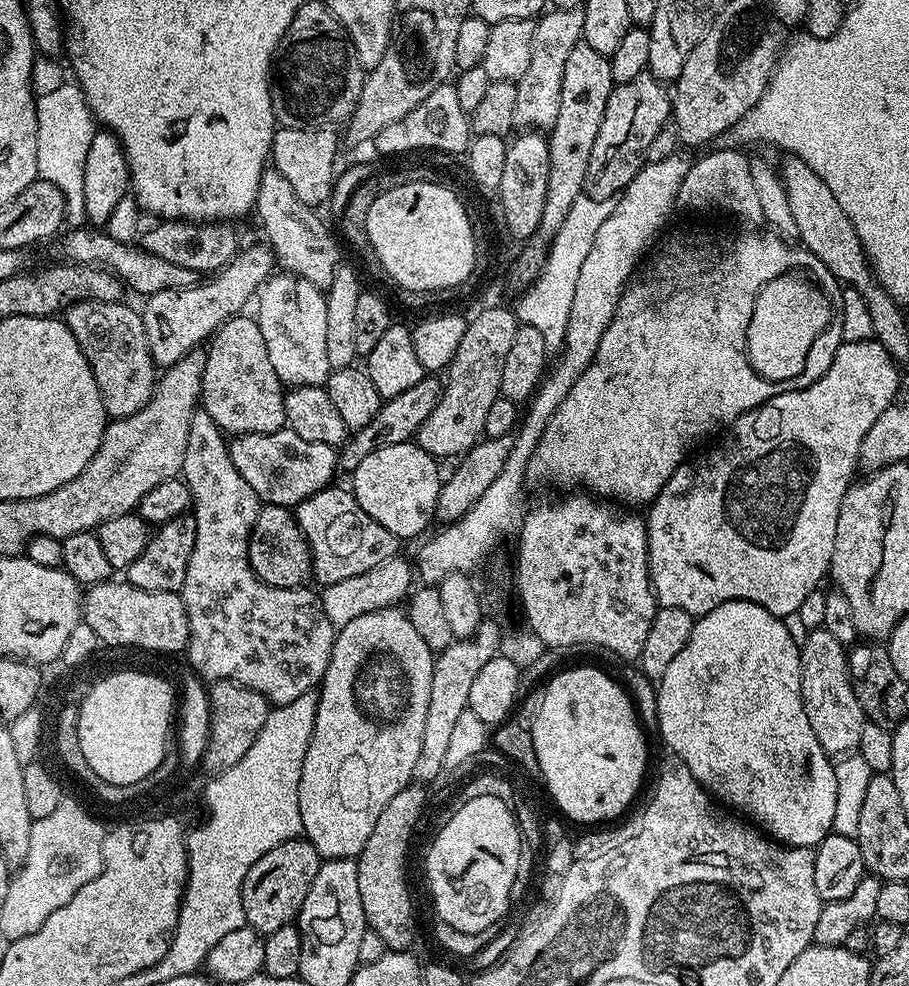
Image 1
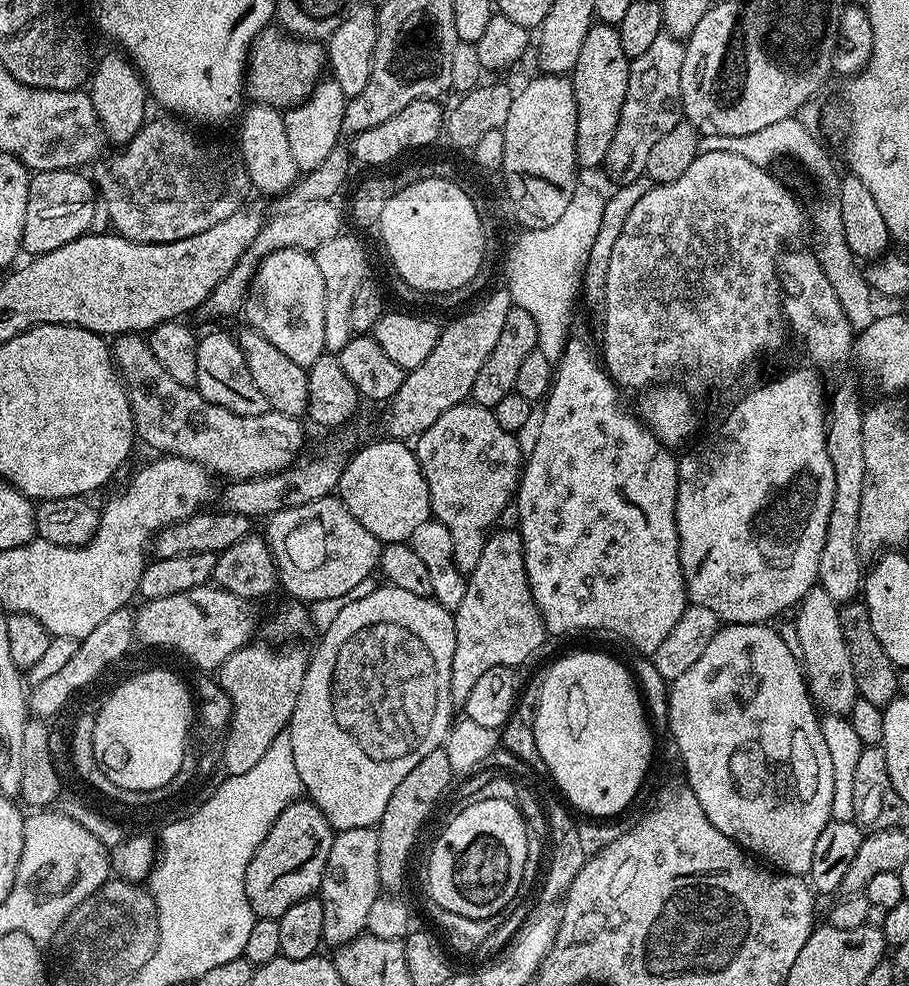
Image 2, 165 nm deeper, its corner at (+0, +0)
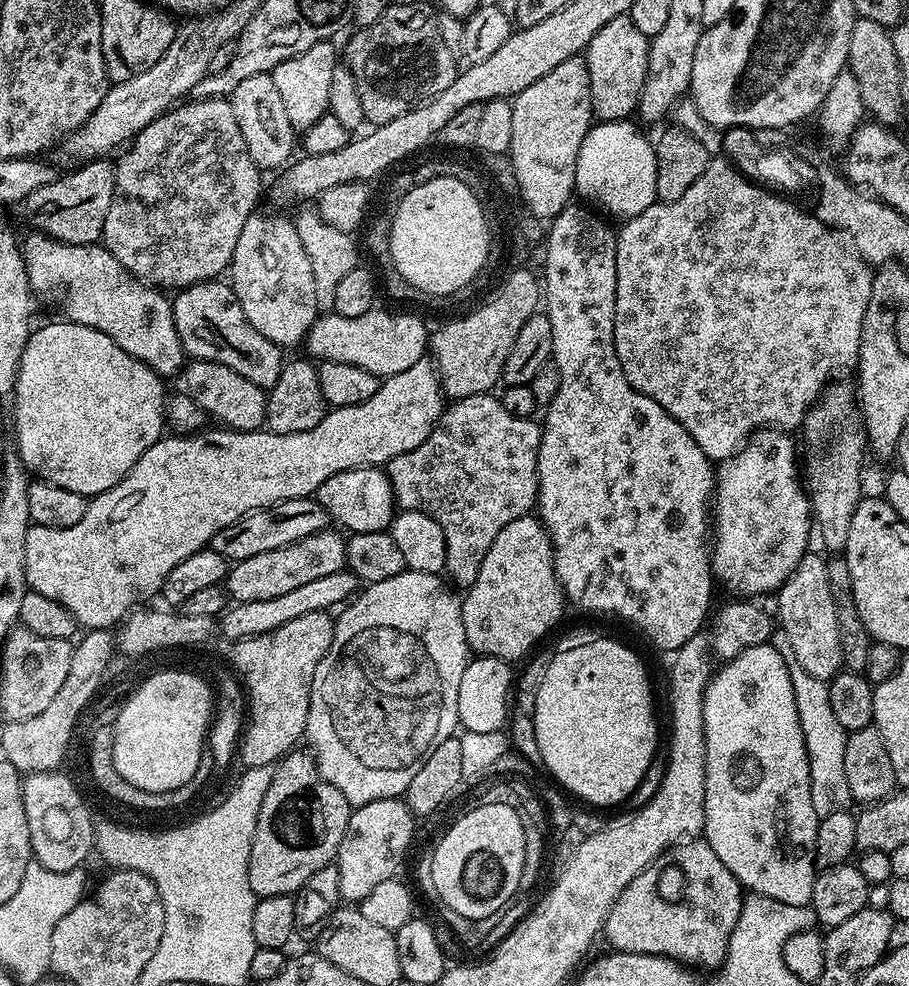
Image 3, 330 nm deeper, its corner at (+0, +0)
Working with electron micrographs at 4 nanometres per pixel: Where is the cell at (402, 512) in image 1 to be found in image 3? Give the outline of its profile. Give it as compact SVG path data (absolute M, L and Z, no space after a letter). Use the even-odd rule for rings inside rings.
M383 467L355 468L342 474L326 478L314 494L317 502L328 512L333 521L341 524L341 529L353 532L386 532L391 529L392 517L398 511L398 505L392 487L388 481L387 471Z

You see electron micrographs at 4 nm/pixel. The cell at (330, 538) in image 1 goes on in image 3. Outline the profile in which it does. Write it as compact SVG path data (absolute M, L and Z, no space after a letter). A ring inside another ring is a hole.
M325 530L318 534L310 534L310 538L302 538L290 546L282 546L278 550L266 550L266 554L254 554L254 558L235 561L229 567L226 581L226 592L233 601L245 604L246 602L262 602L266 598L278 598L278 594L286 594L298 586L306 586L311 582L322 578L326 574L334 574L345 567L344 545L345 537L339 531Z

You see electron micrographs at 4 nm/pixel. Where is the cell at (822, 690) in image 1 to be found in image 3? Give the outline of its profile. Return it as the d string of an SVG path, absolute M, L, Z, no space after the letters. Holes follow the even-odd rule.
M815 550L805 552L798 566L775 593L774 599L779 627L790 637L790 646L800 665L814 674L814 678L825 682L831 680L844 668L844 659L842 642L838 638L838 614L830 594L828 560L820 557Z

